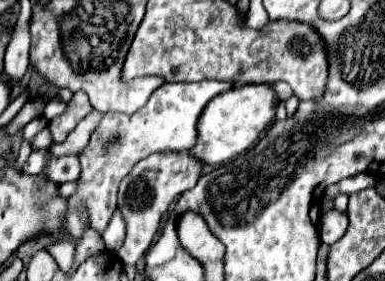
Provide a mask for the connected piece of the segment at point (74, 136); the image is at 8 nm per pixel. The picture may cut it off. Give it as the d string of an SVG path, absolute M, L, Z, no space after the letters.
M92 111L86 119L82 119L82 123L76 127L76 131L72 131L64 143L54 143L50 149L52 153L58 155L78 155L88 144L90 135L94 131L94 127L98 125L98 119L102 119L100 111Z

